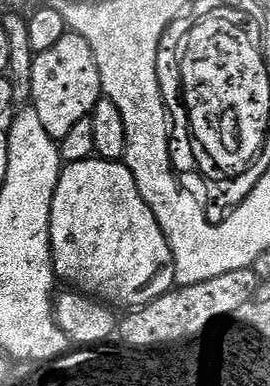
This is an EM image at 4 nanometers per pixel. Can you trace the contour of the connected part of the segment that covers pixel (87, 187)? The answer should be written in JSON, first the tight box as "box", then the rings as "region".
{"box":[51,156,176,308],"region":[[[92,156],[83,162],[72,162],[62,167],[59,183],[57,184],[57,192],[53,196],[53,204],[51,205],[51,261],[55,264],[56,279],[63,281],[64,278],[71,285],[68,287],[88,296],[94,296],[112,307],[127,306],[125,308],[138,308],[147,306],[163,294],[169,293],[176,285],[175,257],[169,248],[165,232],[161,232],[161,224],[157,224],[157,216],[153,216],[149,204],[145,204],[145,200],[137,188],[137,180],[133,176],[133,172],[122,161],[109,162],[106,158],[98,156]]]}

